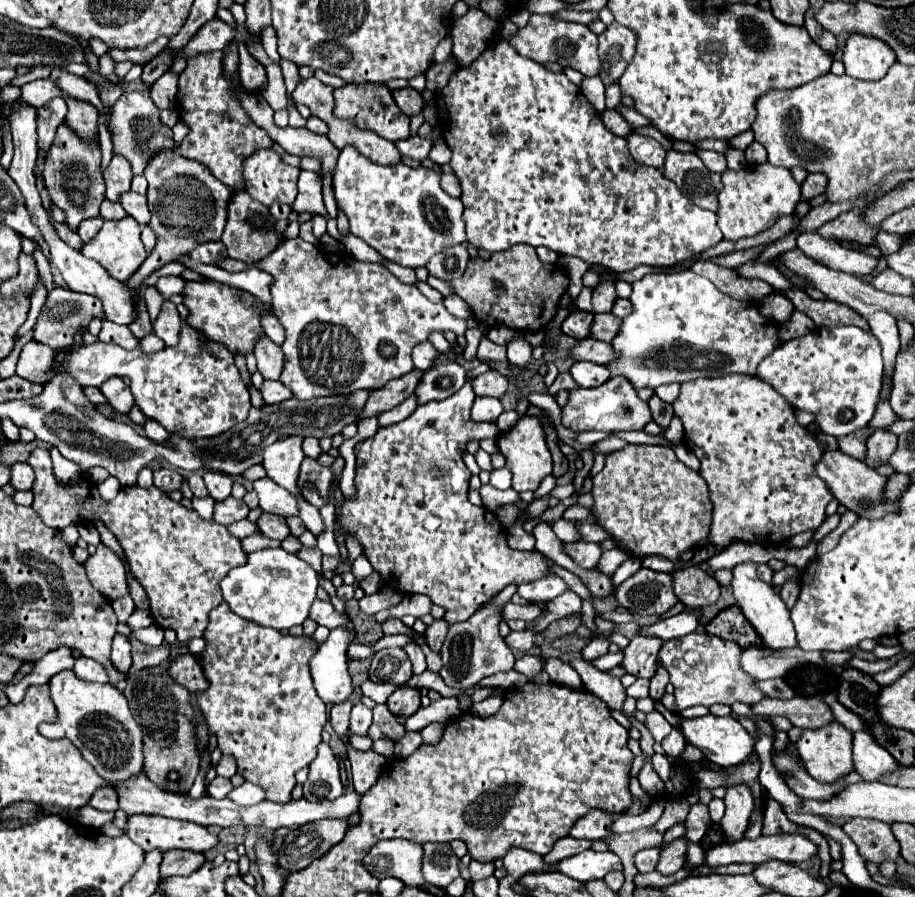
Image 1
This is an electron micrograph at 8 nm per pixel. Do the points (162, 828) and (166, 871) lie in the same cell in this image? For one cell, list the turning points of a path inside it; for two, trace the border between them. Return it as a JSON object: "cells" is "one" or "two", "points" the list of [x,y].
{"cells":"two","points":[[163,852],[170,851],[171,849],[204,852]]}

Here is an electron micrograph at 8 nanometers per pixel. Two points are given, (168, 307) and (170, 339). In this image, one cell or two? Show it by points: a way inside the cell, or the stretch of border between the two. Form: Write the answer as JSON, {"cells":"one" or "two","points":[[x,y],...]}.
{"cells":"one","points":[[172,333]]}

